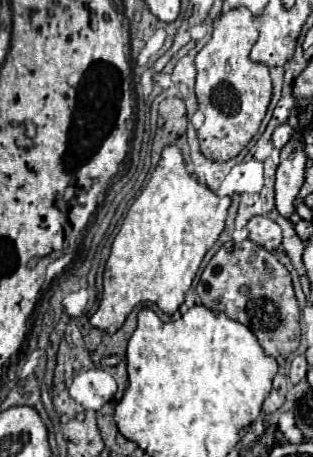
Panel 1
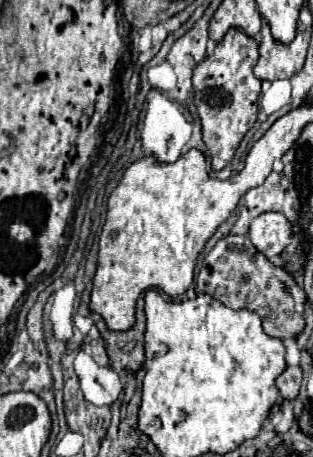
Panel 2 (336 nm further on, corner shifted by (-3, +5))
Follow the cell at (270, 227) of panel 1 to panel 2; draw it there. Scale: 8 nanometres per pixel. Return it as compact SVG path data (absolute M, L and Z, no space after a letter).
M266 212L252 220L248 236L264 256L272 258L282 254L282 250L290 244L292 224L282 212Z

